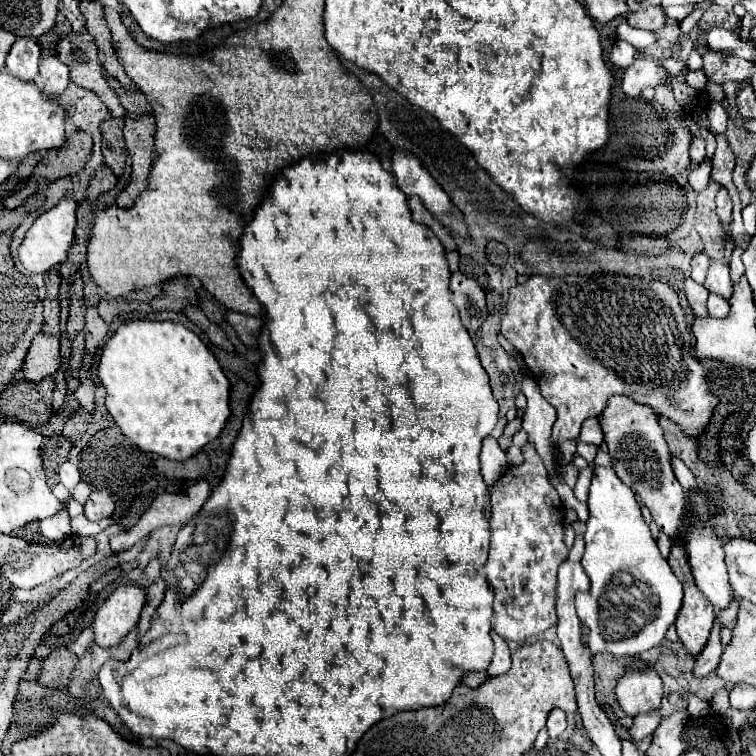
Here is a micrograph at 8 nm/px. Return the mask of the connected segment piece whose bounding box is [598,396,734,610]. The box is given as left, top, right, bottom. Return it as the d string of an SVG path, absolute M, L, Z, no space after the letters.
M610 396L598 422L604 430L604 442L608 454L612 456L612 470L616 472L616 476L626 486L636 488L636 498L640 498L640 502L650 510L658 528L672 542L680 542L684 546L694 582L710 600L710 604L720 610L726 610L734 594L728 582L722 542L710 524L704 524L698 518L690 516L688 494L684 494L684 488L680 486L680 482L672 472L670 466L672 454L664 440L664 432L658 424L656 412L650 406L636 404L628 396Z

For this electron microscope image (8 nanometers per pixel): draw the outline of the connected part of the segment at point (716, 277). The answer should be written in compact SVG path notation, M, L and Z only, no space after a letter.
M712 260L704 286L710 292L722 296L724 300L730 300L730 296L732 296L732 280L730 280L730 268L728 268L728 264Z

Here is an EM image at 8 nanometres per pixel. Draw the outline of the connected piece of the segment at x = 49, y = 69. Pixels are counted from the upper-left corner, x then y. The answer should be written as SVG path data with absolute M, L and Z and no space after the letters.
M56 56L44 58L40 62L40 74L46 78L46 86L44 86L44 94L60 94L66 84L70 82L70 70L64 62L60 62Z

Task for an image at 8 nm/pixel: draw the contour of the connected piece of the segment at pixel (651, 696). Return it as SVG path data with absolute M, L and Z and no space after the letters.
M628 668L620 676L616 686L616 698L628 716L646 714L660 708L662 680L654 668L632 670Z

